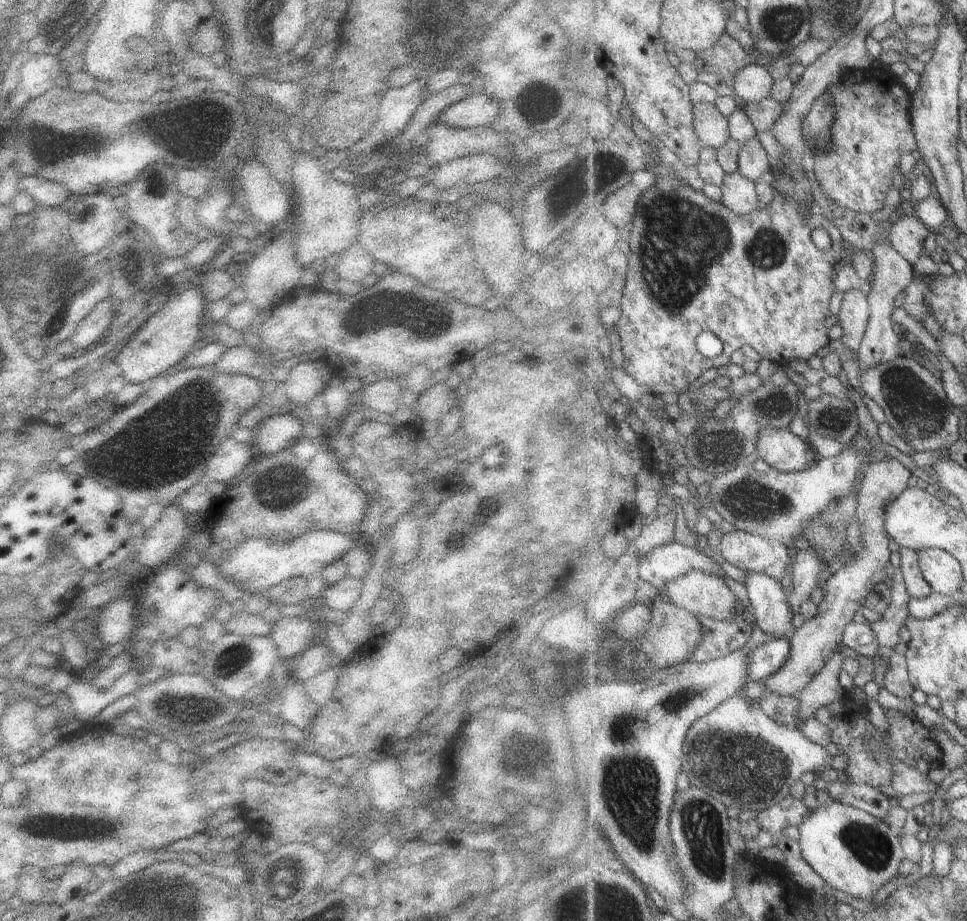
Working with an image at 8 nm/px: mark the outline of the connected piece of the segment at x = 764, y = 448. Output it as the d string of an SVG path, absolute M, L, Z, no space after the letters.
M760 427L757 432L758 445L756 453L760 463L770 465L780 471L802 471L812 469L814 462L818 461L816 452L809 446L808 441L796 434L792 434L790 429Z

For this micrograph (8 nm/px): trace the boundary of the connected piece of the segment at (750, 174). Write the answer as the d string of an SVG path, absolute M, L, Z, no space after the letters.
M758 138L744 142L739 161L739 173L753 182L766 179L767 173L772 170L773 161L768 150L762 146Z

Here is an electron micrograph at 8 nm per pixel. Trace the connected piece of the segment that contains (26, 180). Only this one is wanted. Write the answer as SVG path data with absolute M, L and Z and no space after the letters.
M24 175L18 184L18 190L28 192L37 201L38 206L59 207L67 202L72 196L68 188L54 181L46 180L38 176Z

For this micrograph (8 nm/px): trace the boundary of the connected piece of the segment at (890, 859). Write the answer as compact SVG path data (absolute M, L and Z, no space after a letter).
M830 802L830 804L818 805L812 809L812 814L805 822L799 825L800 846L804 859L830 884L833 888L861 899L870 899L876 892L880 892L888 882L900 874L902 861L907 858L903 842L899 833L866 810L843 804L842 802Z

